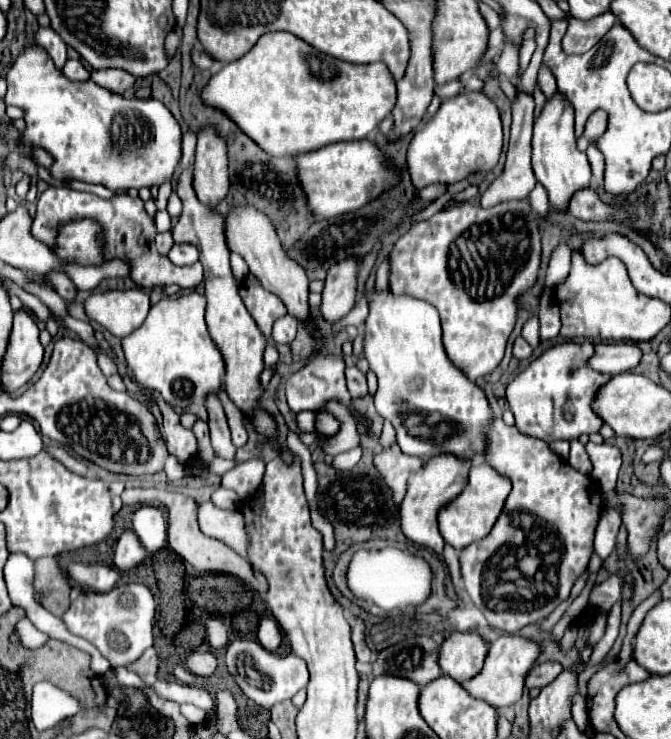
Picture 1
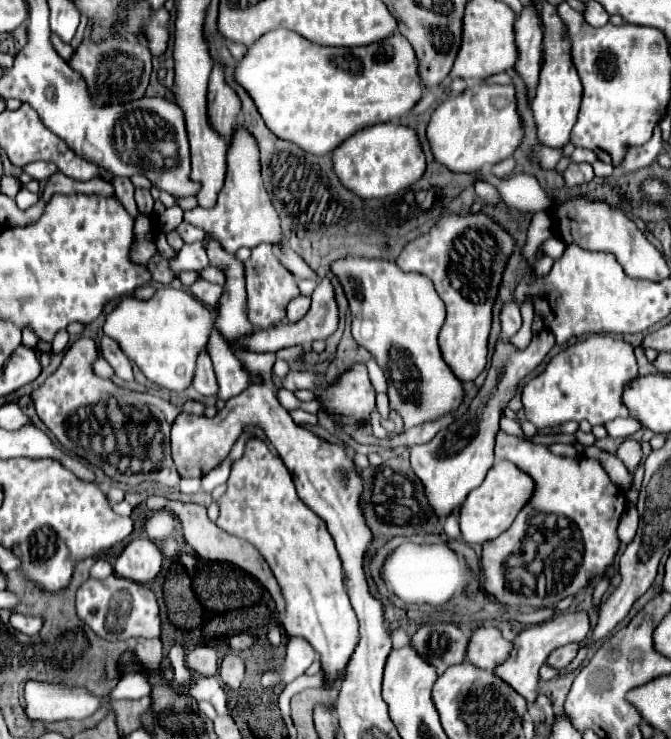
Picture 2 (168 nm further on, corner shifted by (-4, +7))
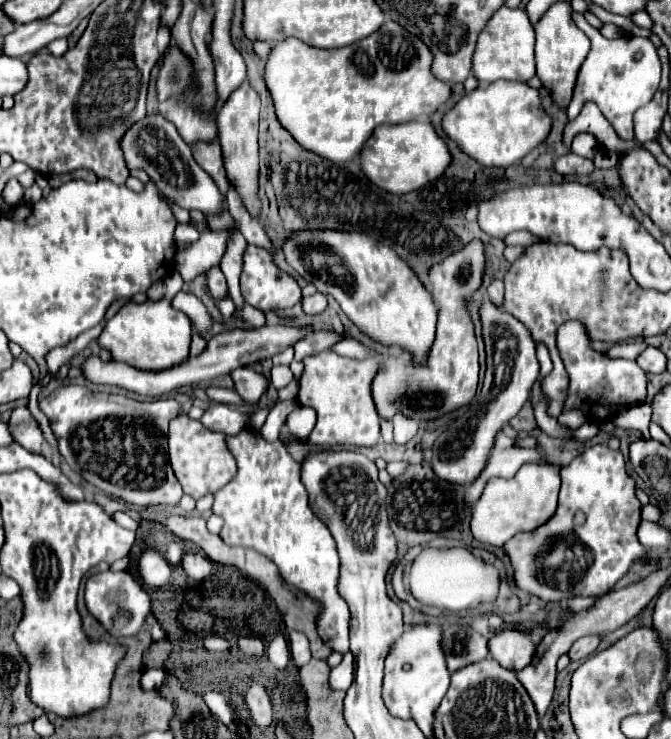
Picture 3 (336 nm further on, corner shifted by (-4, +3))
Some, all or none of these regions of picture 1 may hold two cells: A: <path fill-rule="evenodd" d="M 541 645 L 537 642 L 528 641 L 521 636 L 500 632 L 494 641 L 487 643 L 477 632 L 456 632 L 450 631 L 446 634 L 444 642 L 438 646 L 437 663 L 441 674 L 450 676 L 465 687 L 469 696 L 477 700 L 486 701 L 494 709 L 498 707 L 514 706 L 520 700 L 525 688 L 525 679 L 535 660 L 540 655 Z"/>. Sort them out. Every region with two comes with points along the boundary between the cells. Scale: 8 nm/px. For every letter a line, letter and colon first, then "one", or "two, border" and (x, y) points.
A: two, border (487, 643), (485, 658), (480, 670), (470, 679), (465, 679), (461, 683)

